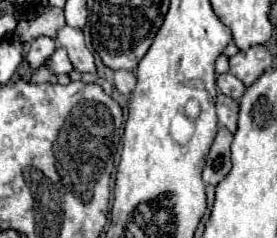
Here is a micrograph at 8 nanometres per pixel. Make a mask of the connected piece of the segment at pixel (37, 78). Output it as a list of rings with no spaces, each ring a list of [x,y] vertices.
[[[22,63],[22,67],[24,67],[24,73],[26,73],[24,79],[28,79],[30,83],[56,83],[56,77],[46,67],[42,67],[38,73],[28,73],[24,63]]]

